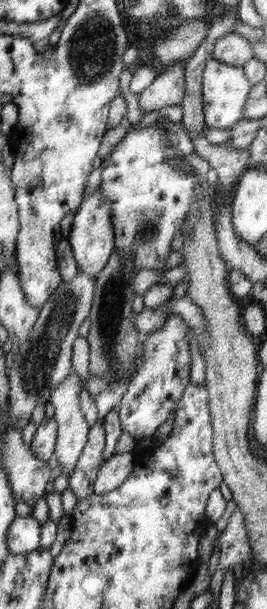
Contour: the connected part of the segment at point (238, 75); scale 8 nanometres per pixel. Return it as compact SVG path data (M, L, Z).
M210 56L209 60L205 61L202 72L202 103L207 128L229 130L235 126L243 118L245 101L249 97L251 87L241 67L229 66Z

